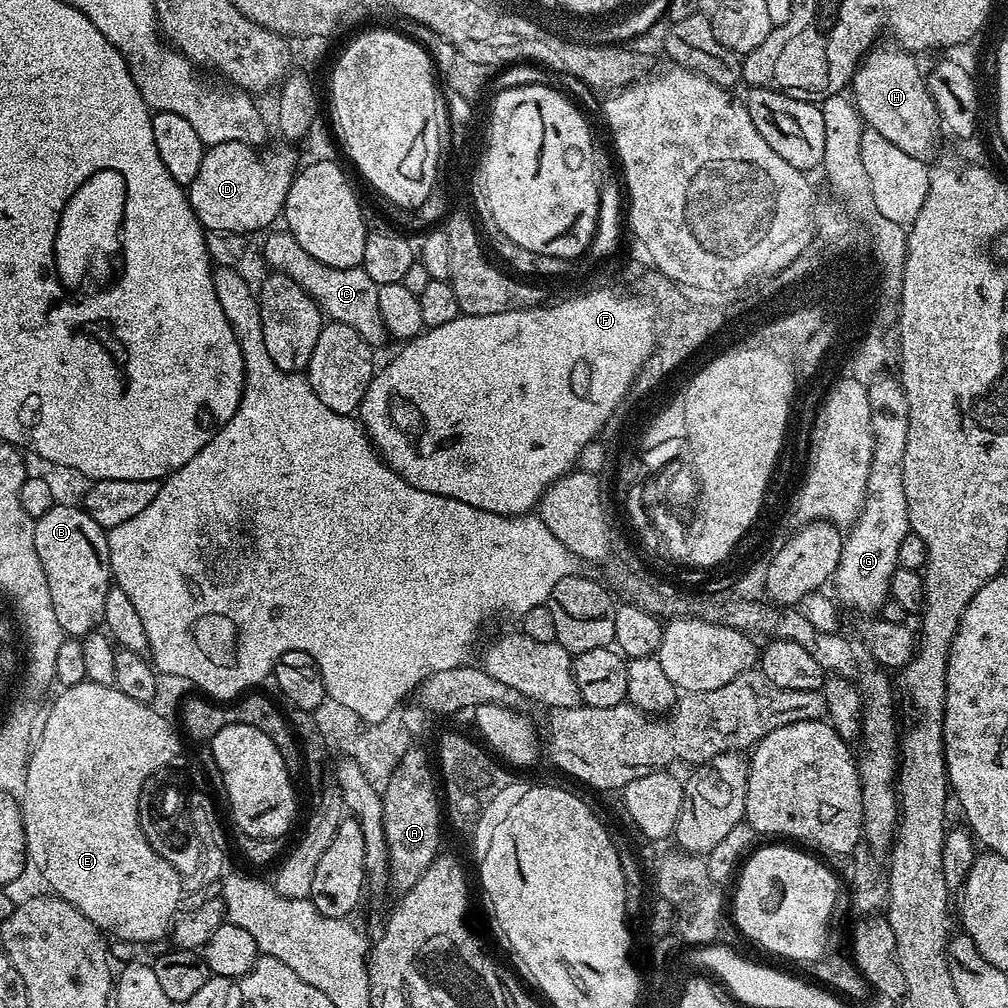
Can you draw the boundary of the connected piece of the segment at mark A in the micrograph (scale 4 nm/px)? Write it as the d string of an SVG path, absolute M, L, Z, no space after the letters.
M413 746L401 755L382 793L382 826L388 839L387 883L393 884L397 893L409 892L436 860L441 851L440 818L442 822L442 800L438 795L433 761L428 761L420 746Z

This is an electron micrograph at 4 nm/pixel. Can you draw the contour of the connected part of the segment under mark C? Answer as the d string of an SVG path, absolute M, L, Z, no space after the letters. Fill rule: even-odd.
M272 230L263 237L264 260L273 272L284 272L320 308L321 313L329 321L338 324L348 324L364 341L373 346L389 343L390 337L386 326L382 322L382 314L378 314L378 285L370 278L370 274L364 272L363 267L358 268L331 268L306 254L302 246L292 237L287 230L276 232ZM268 236L268 237L267 237Z

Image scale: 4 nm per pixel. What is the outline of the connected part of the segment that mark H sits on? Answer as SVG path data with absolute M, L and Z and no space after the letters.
M899 46L891 47L877 47L861 60L856 73L852 75L851 99L869 129L877 131L905 154L925 162L935 161L942 121L934 106L934 98L930 98L925 73L922 68L920 72L916 65L917 57L913 53L905 52Z

